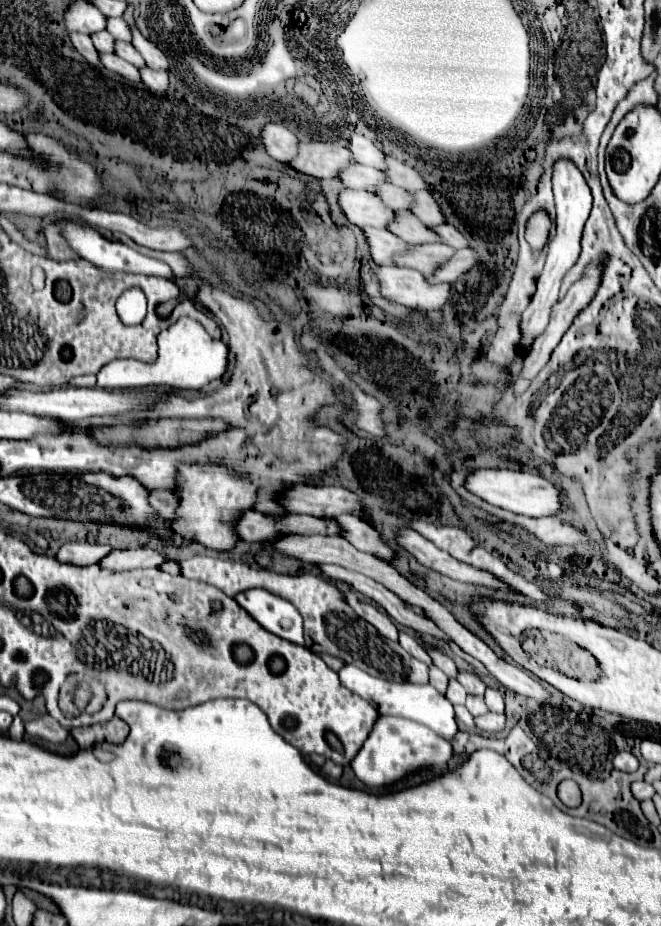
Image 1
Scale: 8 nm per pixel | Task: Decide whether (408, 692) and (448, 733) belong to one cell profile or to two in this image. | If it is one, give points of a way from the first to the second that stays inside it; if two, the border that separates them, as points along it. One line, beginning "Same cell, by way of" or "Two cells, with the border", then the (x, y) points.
Same cell, by way of (429, 709)

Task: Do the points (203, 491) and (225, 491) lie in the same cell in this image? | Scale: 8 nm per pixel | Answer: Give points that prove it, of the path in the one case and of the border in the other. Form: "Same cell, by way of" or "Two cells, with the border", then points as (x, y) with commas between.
Same cell, by way of (214, 491)

